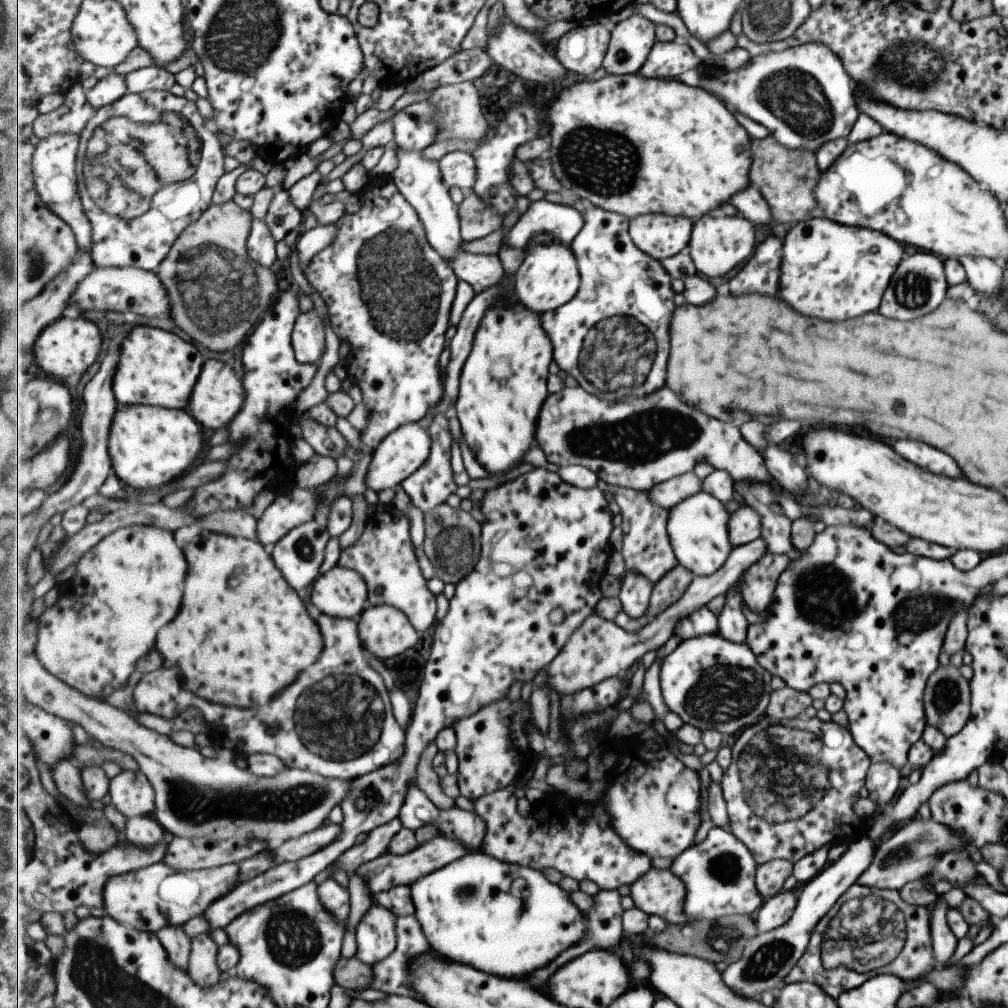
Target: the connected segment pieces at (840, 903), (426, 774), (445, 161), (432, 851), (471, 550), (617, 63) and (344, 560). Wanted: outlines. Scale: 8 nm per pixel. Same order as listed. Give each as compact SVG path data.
M853 884L819 920L806 952L786 976L786 984L815 984L835 1002L843 990L885 973L897 976L906 991L912 991L915 982L933 969L931 952L929 912L924 907L906 904L895 889Z
M433 742L422 755L420 764L418 765L416 786L421 789L439 809L447 812L453 810L457 804L455 799L450 798L443 791L443 779L439 778L437 770L433 768L433 758L437 756L437 752L440 752L440 749L437 747L436 742Z
M452 151L442 156L443 180L449 187L458 187L465 194L471 192L477 183L477 166L473 154Z
M438 836L432 842L420 845L418 849L405 855L395 855L388 851L380 858L367 862L360 868L357 868L355 874L359 877L364 877L369 891L375 896L381 892L391 891L399 886L411 886L421 878L447 867L457 860L463 859L470 852L457 840L451 839L450 837Z
M443 504L424 514L426 524L425 544L422 546L434 568L434 579L457 586L469 574L475 572L482 558L482 524L470 512L461 508L451 508Z
M634 15L613 28L605 71L611 76L635 75L642 71L658 43L658 25Z
M375 508L369 515L361 540L341 550L337 565L362 574L370 588L369 605L387 604L402 609L411 624L422 633L438 623L437 596L431 592L429 581L423 576L415 549L409 518L394 508Z

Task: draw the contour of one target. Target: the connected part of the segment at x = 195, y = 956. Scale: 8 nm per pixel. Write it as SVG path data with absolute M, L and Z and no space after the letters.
M203 933L192 938L188 972L197 984L206 989L214 987L221 980L222 970L218 965L220 948L211 938L210 933Z

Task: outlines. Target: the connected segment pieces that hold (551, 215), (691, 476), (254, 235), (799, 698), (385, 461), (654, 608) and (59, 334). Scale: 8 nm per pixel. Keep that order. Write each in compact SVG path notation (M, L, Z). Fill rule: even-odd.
M541 199L531 203L528 210L520 215L518 223L504 236L502 244L525 250L534 235L551 233L553 238L572 246L583 226L585 218L579 210Z
M692 471L671 478L648 492L651 494L651 500L655 500L655 504L659 504L661 508L673 509L687 498L699 494L701 490L703 480Z
M254 219L248 239L248 252L251 260L265 268L271 268L277 260L277 240L264 219Z
M785 686L771 694L771 703L765 717L773 724L800 717L805 708L810 707L811 701L807 692L795 691Z
M425 421L403 424L401 428L397 428L390 436L387 436L379 448L373 450L372 462L367 480L365 480L368 488L378 493L387 488L399 487L411 474L418 472L419 468L426 464L430 459L431 446L434 443L434 437L431 436L427 424Z
M681 564L677 568L673 568L673 571L667 572L667 576L663 580L659 580L657 586L654 586L647 612L651 620L657 619L667 608L671 608L673 604L679 602L687 592L687 588L691 586L695 576Z
M81 315L77 318L61 317L45 328L36 340L34 354L37 354L39 360L37 368L41 372L43 366L57 380L67 380L73 374L85 374L97 362L101 344L103 338L95 322L85 320Z

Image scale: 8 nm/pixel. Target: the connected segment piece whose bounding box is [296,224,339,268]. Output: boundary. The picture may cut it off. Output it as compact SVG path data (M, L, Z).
M319 224L309 231L301 230L299 238L296 241L296 254L299 267L305 268L311 263L311 260L323 252L327 246L331 246L337 238L337 224Z

